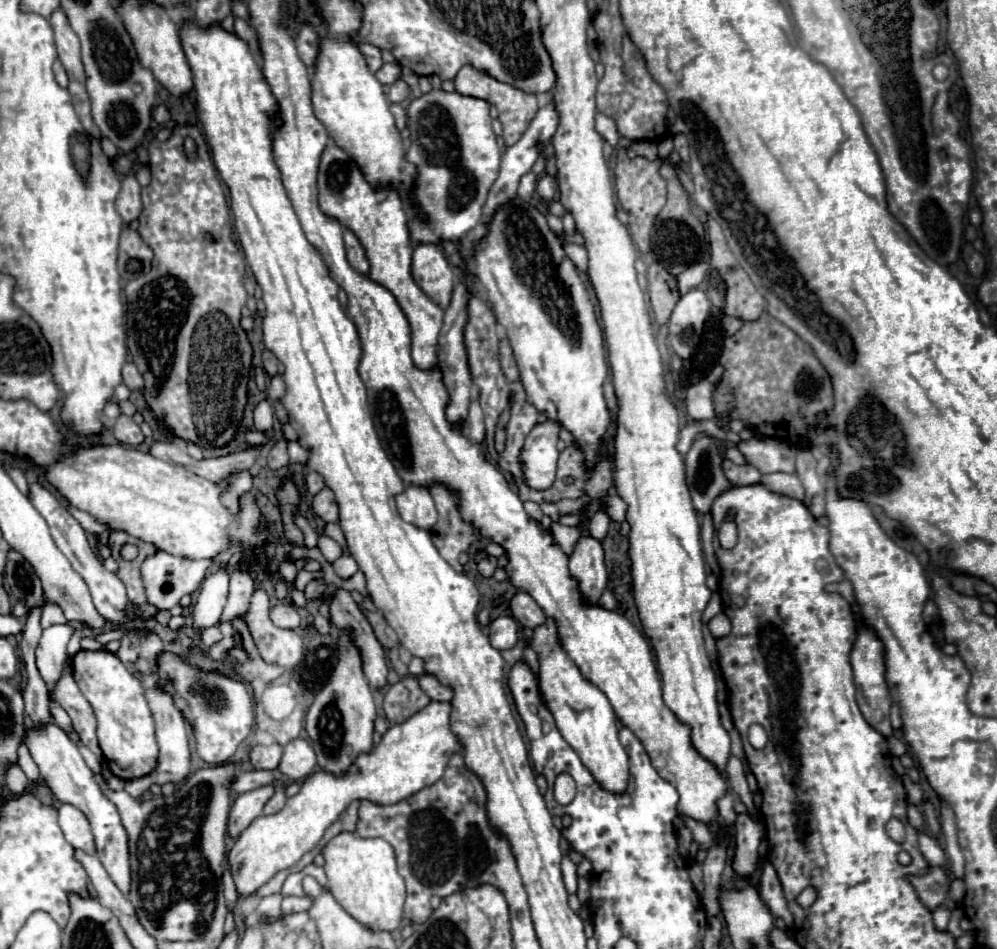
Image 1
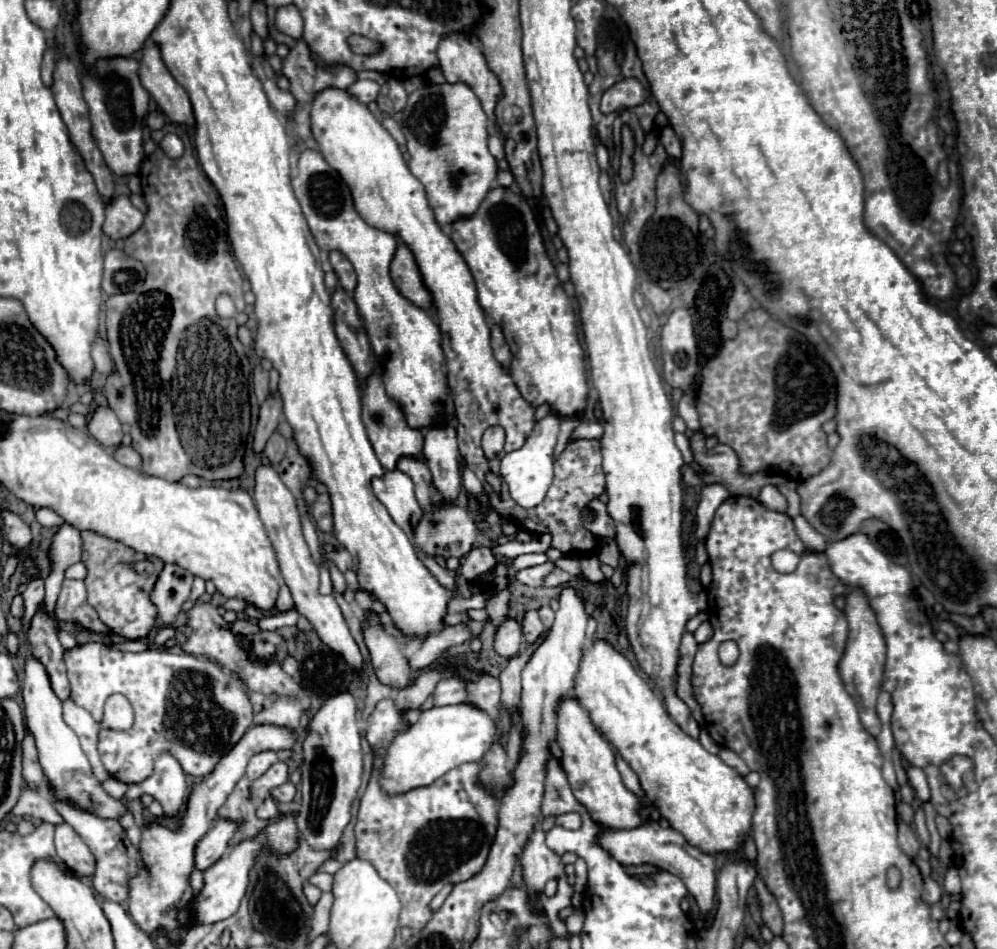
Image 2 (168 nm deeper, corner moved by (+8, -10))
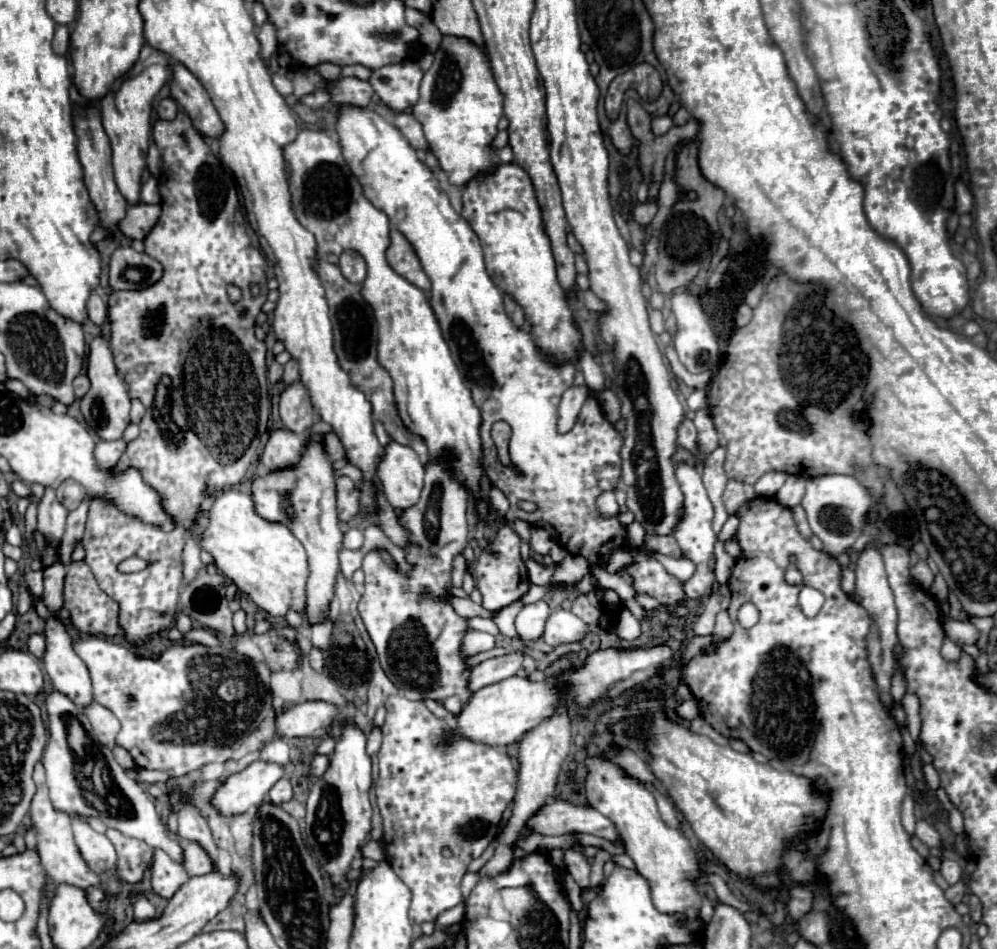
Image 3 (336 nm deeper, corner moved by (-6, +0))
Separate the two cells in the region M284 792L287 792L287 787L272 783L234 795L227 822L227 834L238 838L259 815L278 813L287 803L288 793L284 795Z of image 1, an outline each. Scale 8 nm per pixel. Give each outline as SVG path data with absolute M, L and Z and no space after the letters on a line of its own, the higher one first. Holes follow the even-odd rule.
M272 783L234 795L227 822L227 834L230 837L238 838L254 819L263 814L264 804L268 802L278 787L277 783Z
M279 786L278 789L276 789L272 797L264 804L263 815L273 815L283 809L288 798L288 793L284 795L284 792L287 792L287 787Z

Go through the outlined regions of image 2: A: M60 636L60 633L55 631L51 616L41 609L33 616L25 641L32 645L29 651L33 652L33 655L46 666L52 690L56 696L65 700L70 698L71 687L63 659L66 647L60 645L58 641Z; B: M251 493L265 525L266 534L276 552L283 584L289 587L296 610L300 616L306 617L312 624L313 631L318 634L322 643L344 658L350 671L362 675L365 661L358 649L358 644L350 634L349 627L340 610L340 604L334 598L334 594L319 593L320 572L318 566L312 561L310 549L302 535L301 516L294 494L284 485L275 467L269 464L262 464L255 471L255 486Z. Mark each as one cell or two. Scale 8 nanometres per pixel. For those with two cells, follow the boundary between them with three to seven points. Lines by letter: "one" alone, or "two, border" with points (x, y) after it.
A: one
B: one

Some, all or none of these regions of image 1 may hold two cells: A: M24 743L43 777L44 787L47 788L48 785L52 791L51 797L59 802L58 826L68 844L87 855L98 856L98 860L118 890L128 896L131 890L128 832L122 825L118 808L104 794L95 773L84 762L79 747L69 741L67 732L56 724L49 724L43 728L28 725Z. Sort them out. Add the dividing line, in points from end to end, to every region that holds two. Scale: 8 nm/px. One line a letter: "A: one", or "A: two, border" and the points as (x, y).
A: two, border (59, 804), (73, 804), (85, 816), (93, 836), (95, 853)

